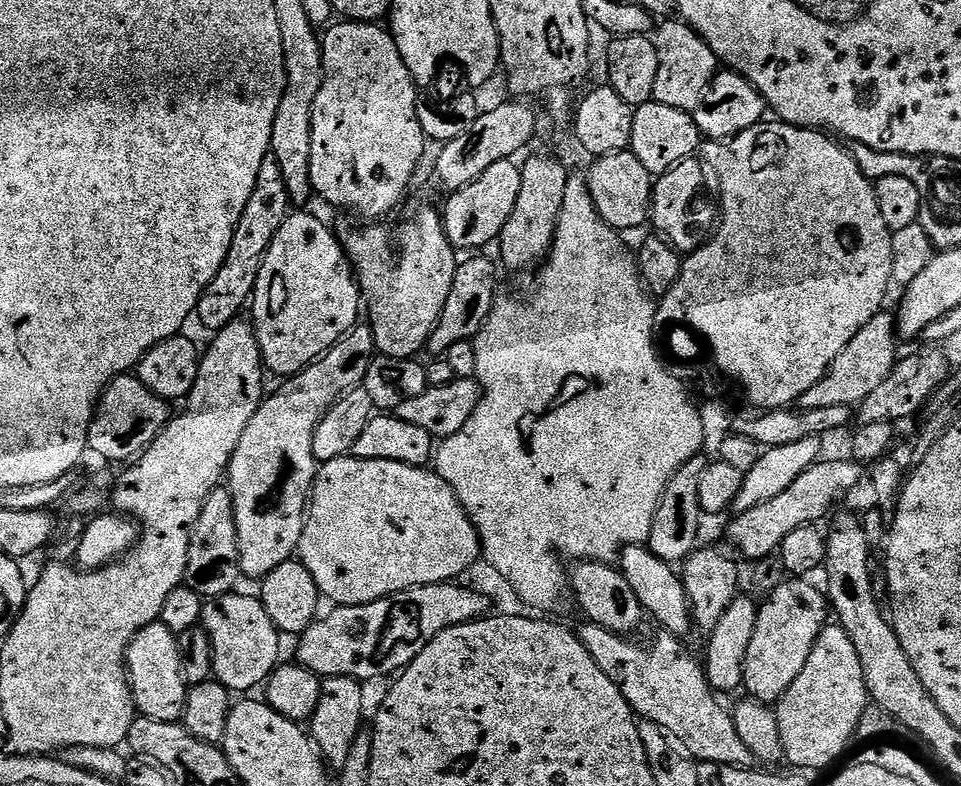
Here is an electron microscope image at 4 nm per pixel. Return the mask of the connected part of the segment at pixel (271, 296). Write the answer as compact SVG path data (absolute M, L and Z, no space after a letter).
M296 210L286 217L282 222L282 226L274 234L274 238L270 242L270 246L266 250L266 258L262 262L262 270L258 274L258 282L256 283L256 290L252 293L250 301L250 312L256 315L254 319L254 327L256 329L256 337L260 343L260 353L264 356L265 365L269 369L272 368L280 375L280 378L287 377L289 374L295 374L302 368L307 368L314 360L319 360L324 353L331 350L338 341L343 338L351 328L355 328L358 321L361 319L360 310L362 314L362 293L360 285L356 279L356 270L352 266L351 260L348 258L345 245L335 236L334 233L328 229L328 224L324 220L319 220L316 216L311 216L310 213L304 212L308 210Z

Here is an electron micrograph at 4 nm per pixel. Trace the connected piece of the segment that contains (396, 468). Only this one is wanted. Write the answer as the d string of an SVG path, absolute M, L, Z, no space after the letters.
M355 454L339 456L333 460L325 460L319 465L316 483L312 485L312 494L306 513L304 529L302 530L298 556L302 563L314 574L316 584L320 588L321 593L328 595L329 592L332 596L345 596L343 599L348 602L365 604L383 596L393 596L396 592L401 592L414 586L455 581L460 578L460 575L467 568L475 566L476 559L478 561L481 559L480 532L476 528L475 521L472 520L467 509L464 508L464 504L460 501L459 494L456 493L455 488L439 472L435 470L427 472L426 469L427 467L419 464L407 464L401 460L370 460Z

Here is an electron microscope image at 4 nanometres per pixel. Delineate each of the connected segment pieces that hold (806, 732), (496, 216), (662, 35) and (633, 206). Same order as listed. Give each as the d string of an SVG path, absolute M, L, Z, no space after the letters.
M832 623L821 630L806 666L802 666L802 674L794 678L774 708L784 755L800 770L834 763L847 750L848 743L853 743L859 719L870 705L858 650L844 627Z
M515 159L494 162L494 166L490 166L490 170L477 180L447 197L448 205L442 211L442 223L453 248L480 250L483 244L491 240L493 243L499 237L502 226L506 226L506 218L510 218L510 210L514 210L514 202L518 202L518 189L522 186L521 165L516 163Z
M676 18L665 19L661 24L664 25L661 28L659 25L654 32L654 43L656 45L656 53L658 54L658 78L654 78L654 94L652 99L655 103L662 106L674 106L674 110L682 110L683 112L694 114L698 110L698 106L702 106L704 96L717 74L717 58L710 50L708 43L690 25Z
M630 150L606 154L591 162L592 169L586 172L586 179L601 218L617 230L636 228L644 223L647 225L652 211L654 177L646 170L646 166L642 166L642 162L638 162Z

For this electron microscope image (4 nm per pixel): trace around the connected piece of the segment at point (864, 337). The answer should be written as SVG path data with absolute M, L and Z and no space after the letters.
M881 310L876 313L854 338L834 358L834 362L828 367L828 373L825 374L816 386L808 391L807 399L812 402L831 402L833 404L853 405L856 402L863 402L871 391L888 374L898 359L896 352L896 340L898 341L898 324L888 310Z

